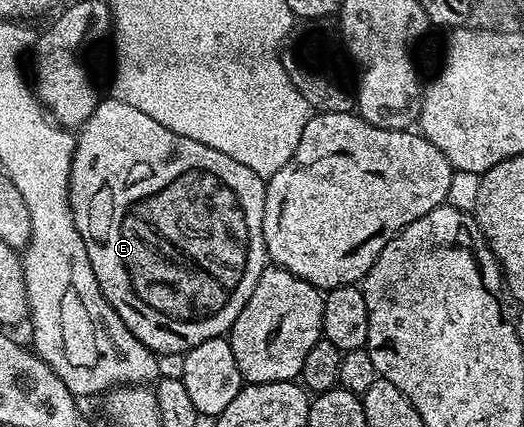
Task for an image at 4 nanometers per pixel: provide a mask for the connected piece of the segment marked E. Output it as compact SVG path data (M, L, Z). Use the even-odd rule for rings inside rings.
M107 96L93 108L93 116L89 116L89 120L78 127L67 195L71 201L77 232L81 232L81 240L85 240L85 252L89 252L89 264L93 264L93 276L97 276L97 284L105 300L109 300L117 316L125 320L125 328L129 328L129 332L133 332L133 336L137 336L137 340L141 340L145 348L149 348L157 356L182 356L205 340L224 337L230 331L233 320L241 316L241 308L249 304L249 296L253 296L253 288L257 288L257 280L268 261L267 249L263 243L266 191L266 181L257 176L253 168L245 168L245 164L237 164L237 160L225 156L225 152L217 152L217 148L197 144L197 140L189 140L189 136L177 136L177 132L169 132L165 124L157 124L157 120L145 116L145 112L137 112L137 108L130 104Z

